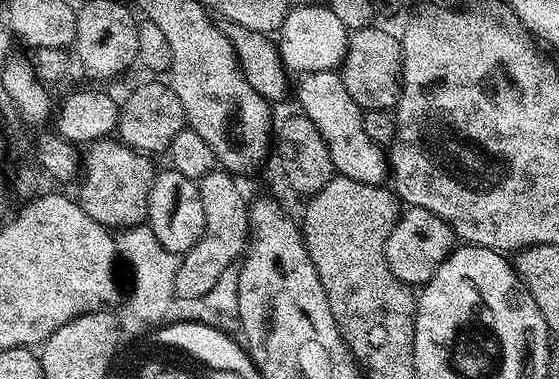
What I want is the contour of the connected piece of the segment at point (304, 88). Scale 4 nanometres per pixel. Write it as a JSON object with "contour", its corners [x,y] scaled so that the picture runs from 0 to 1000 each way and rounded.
{"contour":[[[569,185],[538,198],[535,211],[537,235],[530,243],[535,293],[555,311],[562,332],[569,332],[569,354],[576,354],[583,396],[590,396],[596,446],[606,462],[633,470],[633,480],[685,488],[698,454],[696,414],[682,383],[655,356],[648,332],[653,293],[640,280],[640,269],[633,269],[633,259],[626,259],[626,248],[619,248],[606,187]]]}

